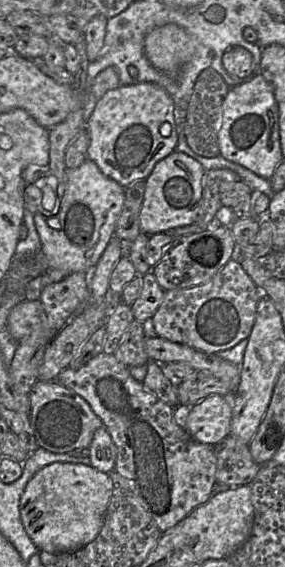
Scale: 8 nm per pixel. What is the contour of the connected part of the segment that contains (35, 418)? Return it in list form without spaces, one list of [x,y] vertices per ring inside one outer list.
[[[38,381],[29,393],[30,421],[39,447],[53,453],[65,454],[88,448],[94,433],[103,426],[88,402],[58,381]]]

